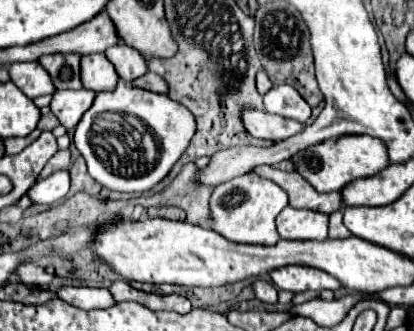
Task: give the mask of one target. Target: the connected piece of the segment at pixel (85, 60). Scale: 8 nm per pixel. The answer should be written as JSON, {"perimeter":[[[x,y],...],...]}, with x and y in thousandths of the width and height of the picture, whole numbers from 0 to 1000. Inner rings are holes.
{"perimeter":[[[251,160],[203,166],[193,184],[193,202],[198,202],[203,269],[222,269],[232,281],[271,275],[290,245],[275,196],[261,184],[261,172]]]}

